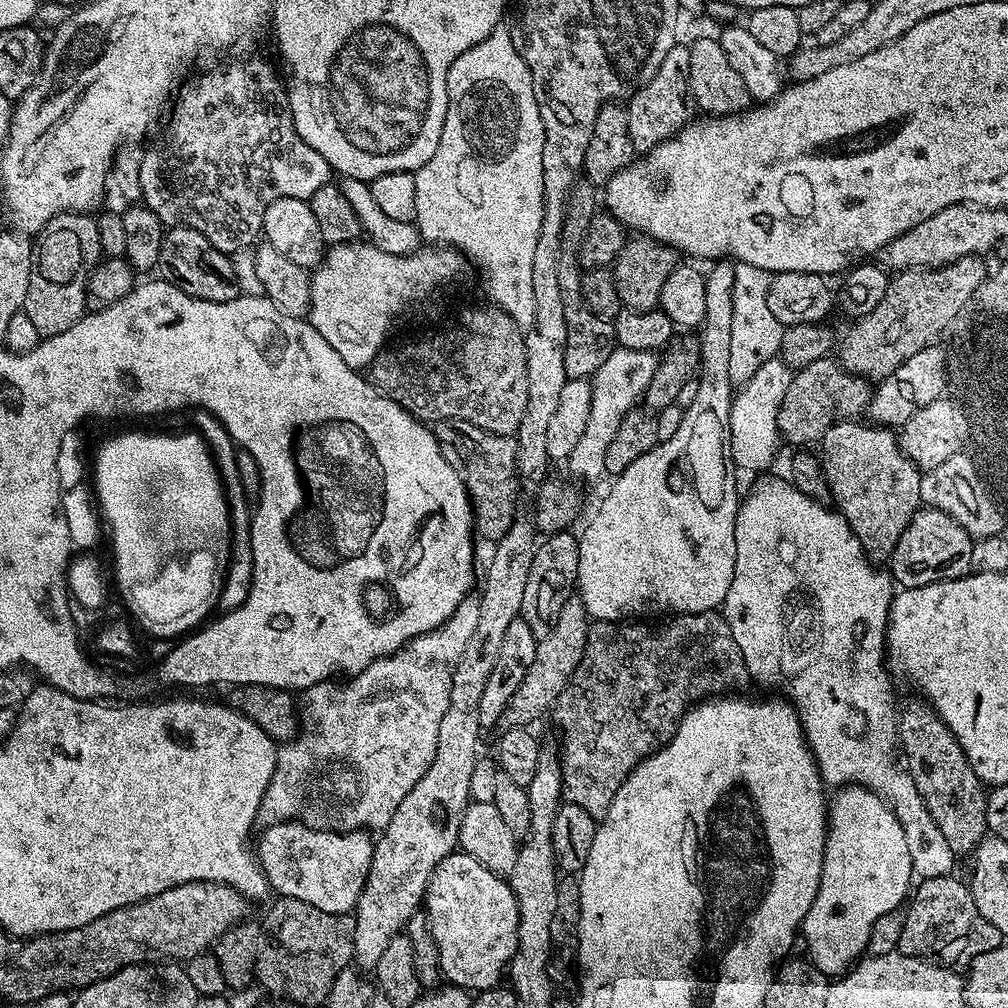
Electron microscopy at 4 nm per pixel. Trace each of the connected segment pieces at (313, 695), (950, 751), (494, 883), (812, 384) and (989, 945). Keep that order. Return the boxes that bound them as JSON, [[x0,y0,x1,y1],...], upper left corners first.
[[256,598,478,832],[897,701,988,854],[422,850,520,994],[778,358,874,444],[899,875,1006,966]]

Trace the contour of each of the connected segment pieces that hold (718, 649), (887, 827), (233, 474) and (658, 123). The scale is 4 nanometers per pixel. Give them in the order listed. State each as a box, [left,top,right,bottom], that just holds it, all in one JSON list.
[[554,611,749,817],[802,786,914,978],[191,409,256,611],[626,46,690,154]]

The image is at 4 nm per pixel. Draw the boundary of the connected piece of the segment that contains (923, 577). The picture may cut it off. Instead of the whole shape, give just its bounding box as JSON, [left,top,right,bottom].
[890,506,974,588]

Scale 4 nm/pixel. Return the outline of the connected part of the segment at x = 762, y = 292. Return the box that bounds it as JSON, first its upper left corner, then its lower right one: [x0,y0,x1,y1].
[729,261,785,385]

